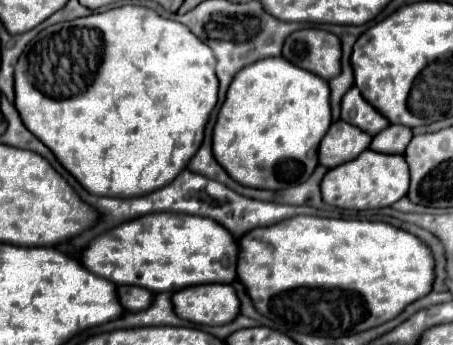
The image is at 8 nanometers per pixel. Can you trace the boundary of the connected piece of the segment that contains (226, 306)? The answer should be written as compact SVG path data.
M201 284L201 288L185 288L185 292L173 292L171 300L177 316L193 324L221 326L231 322L239 314L239 300L231 284Z

